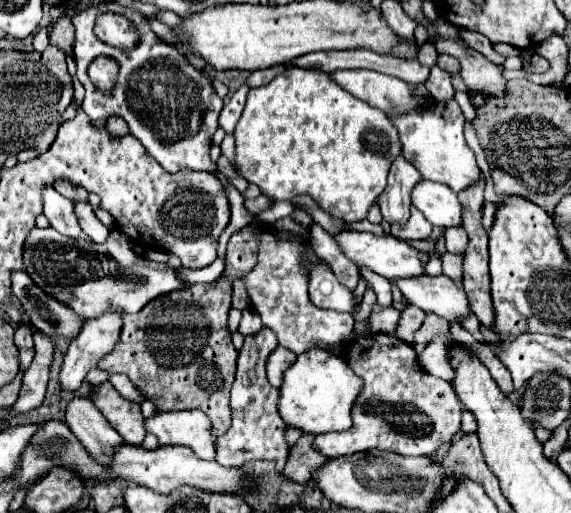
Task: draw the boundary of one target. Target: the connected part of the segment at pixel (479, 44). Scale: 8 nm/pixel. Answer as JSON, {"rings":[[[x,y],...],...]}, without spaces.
{"rings":[[[463,31],[463,33],[461,33],[461,37],[463,37],[463,41],[465,41],[471,49],[475,49],[475,51],[483,53],[483,55],[485,55],[485,57],[489,57],[493,63],[503,65],[505,57],[503,57],[503,55],[499,55],[497,51],[493,51],[491,43],[489,43],[483,35],[479,35],[479,33],[475,33],[475,31]]]}

